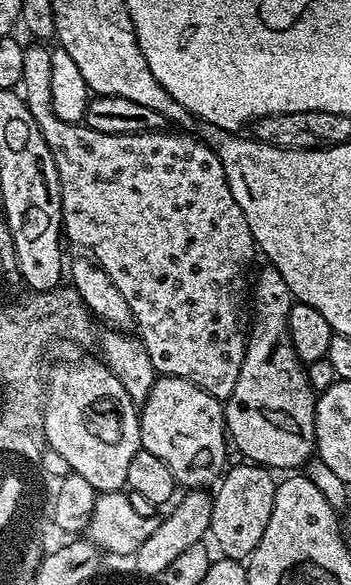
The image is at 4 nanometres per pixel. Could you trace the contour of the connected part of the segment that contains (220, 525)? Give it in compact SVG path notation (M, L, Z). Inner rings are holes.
M240 464L226 469L223 477L216 483L209 528L211 538L217 541L224 557L248 559L259 540L263 540L263 532L267 532L267 520L271 520L271 508L275 504L277 491L277 482L272 476L274 477L264 466Z

